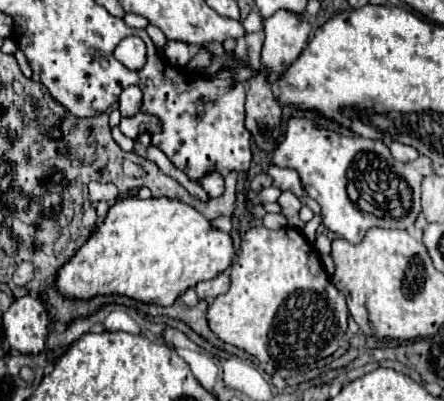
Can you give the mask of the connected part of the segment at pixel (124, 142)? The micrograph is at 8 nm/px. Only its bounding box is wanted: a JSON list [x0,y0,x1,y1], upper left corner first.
[113,128,135,152]

